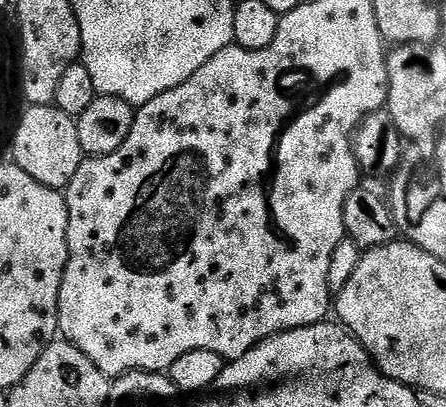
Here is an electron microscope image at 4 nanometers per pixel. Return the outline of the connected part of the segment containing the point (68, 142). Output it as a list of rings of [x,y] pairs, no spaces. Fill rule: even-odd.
[[[54,106],[30,111],[30,115],[23,122],[23,128],[20,128],[18,156],[23,167],[27,168],[37,182],[41,182],[41,186],[66,189],[85,159],[81,150],[81,138],[77,138],[76,117],[65,114]]]

